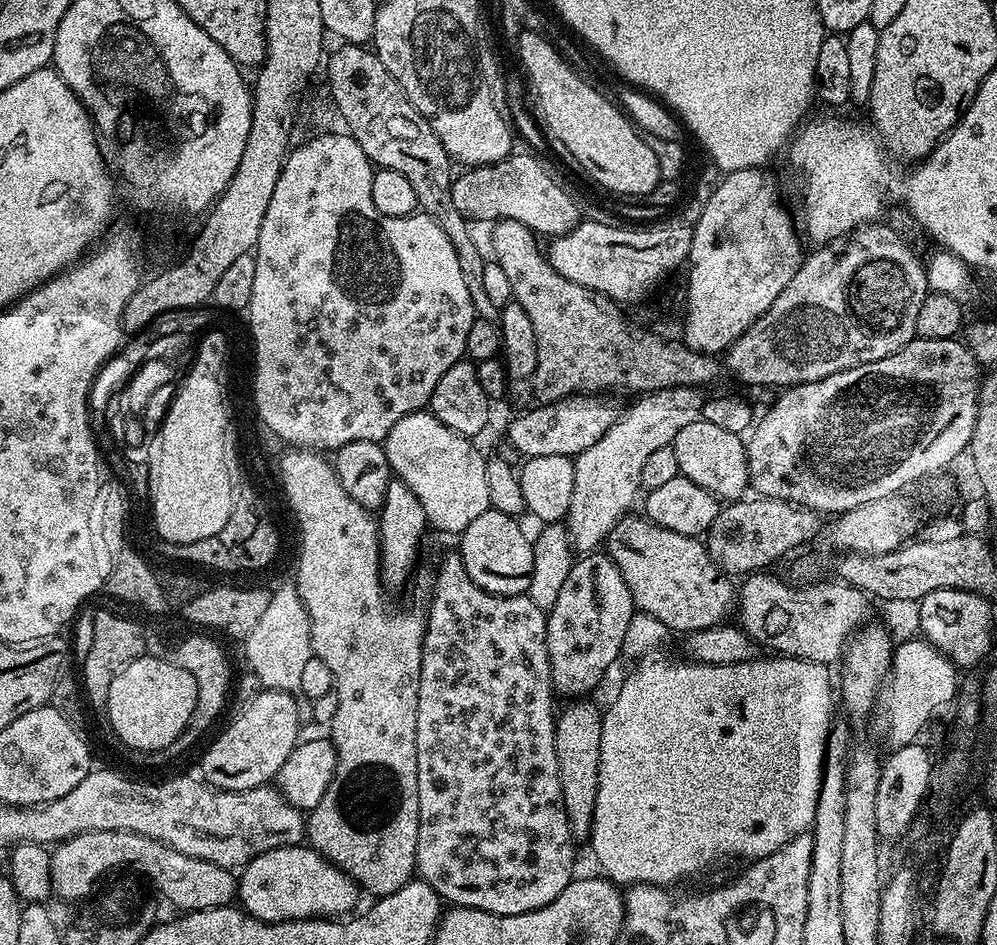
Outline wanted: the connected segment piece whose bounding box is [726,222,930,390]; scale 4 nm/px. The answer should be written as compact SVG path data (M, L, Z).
M873 222L857 228L855 232L847 237L846 243L848 245L841 250L840 256L834 257L833 260L828 260L827 254L824 253L827 251L816 250L816 253L809 260L807 257L801 263L800 268L794 274L794 278L790 278L790 282L786 282L786 290L782 290L782 294L778 294L778 298L774 298L774 306L770 306L770 310L766 310L766 314L762 314L755 320L733 342L731 348L727 349L727 371L729 368L744 384L765 384L768 388L783 390L794 384L816 382L818 378L826 378L830 374L838 374L842 370L850 370L854 366L862 366L866 362L878 362L878 358L886 358L890 354L897 352L900 348L905 348L912 340L917 339L915 327L918 323L918 314L920 309L922 309L924 299L930 293L925 272L925 261L923 259L919 260L912 253L911 246L894 229L887 228L884 222Z

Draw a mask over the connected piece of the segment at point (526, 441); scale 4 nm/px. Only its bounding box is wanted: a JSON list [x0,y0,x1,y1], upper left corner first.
[507,394,618,458]

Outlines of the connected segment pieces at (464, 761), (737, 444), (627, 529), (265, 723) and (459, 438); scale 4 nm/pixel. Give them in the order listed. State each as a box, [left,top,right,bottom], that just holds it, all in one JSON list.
[[416,550,576,916],[670,419,749,502],[606,514,734,634],[200,690,301,792],[382,411,491,534]]

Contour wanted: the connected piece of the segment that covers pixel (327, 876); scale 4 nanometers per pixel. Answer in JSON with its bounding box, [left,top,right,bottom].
[238,844,362,924]

